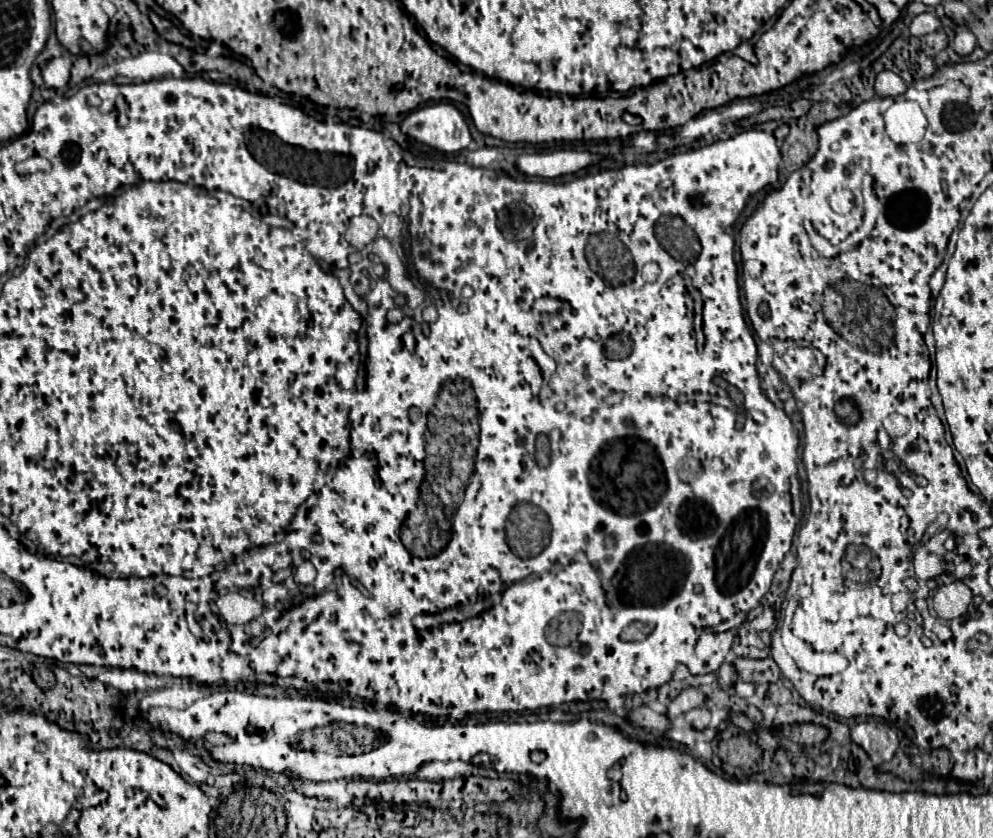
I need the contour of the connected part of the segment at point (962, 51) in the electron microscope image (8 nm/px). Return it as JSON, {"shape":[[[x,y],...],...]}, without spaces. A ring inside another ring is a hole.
{"shape":[[[956,26],[953,28],[953,32],[955,32],[956,36],[956,40],[953,42],[955,52],[959,52],[959,56],[971,54],[977,46],[975,34],[973,34],[969,28],[964,26]]]}

